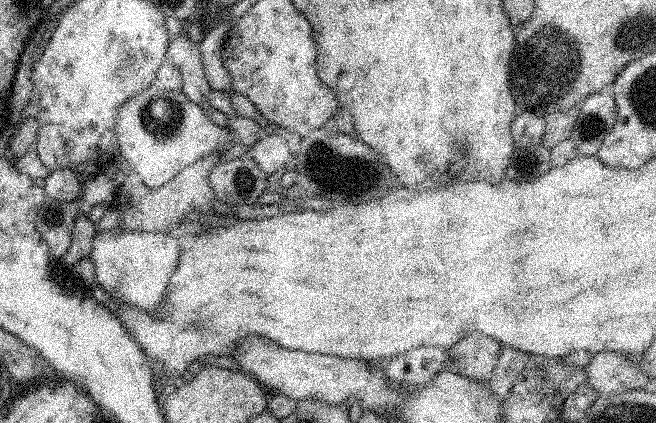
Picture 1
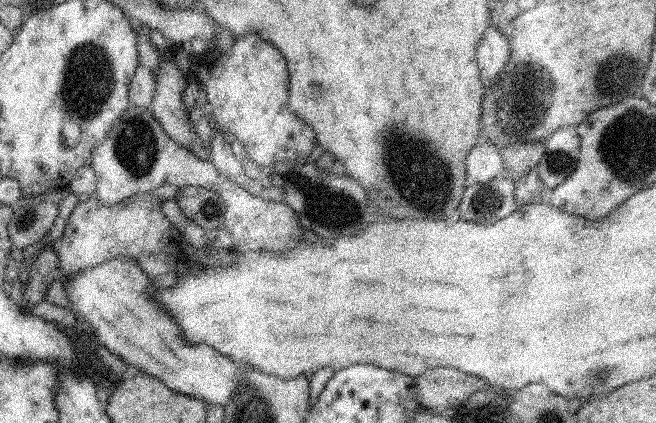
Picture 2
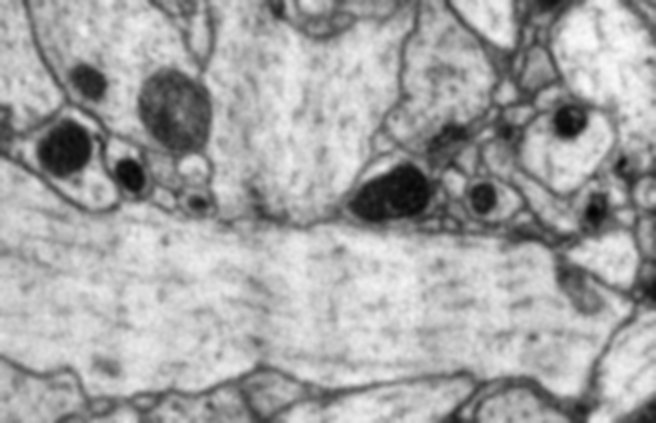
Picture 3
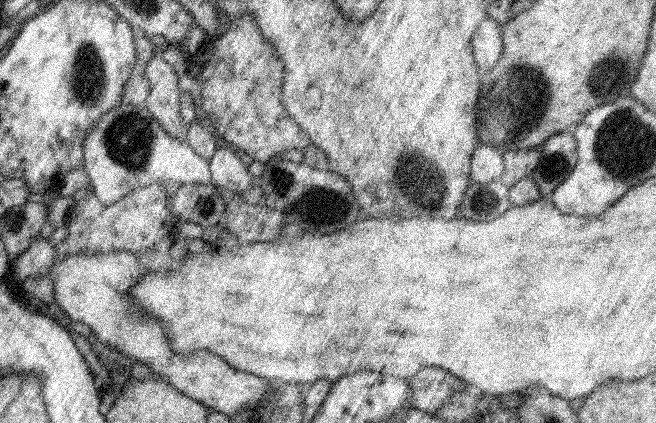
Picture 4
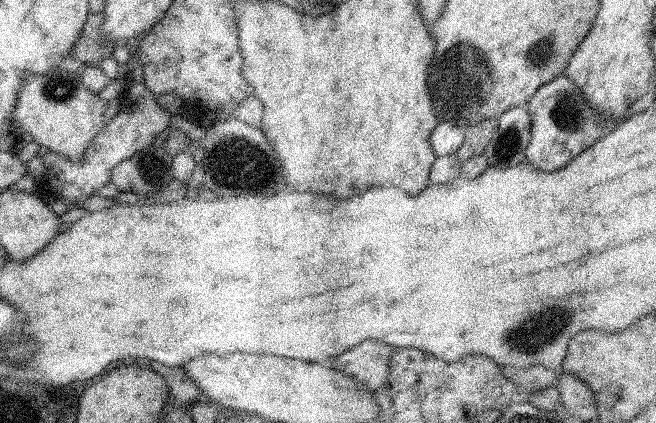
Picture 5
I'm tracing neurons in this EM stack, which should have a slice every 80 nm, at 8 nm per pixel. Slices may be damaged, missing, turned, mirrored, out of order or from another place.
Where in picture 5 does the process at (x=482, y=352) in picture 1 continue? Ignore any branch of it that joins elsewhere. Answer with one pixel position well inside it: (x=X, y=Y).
(x=370, y=362)

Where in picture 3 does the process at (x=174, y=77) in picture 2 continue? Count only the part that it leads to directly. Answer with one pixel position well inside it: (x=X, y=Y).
(x=539, y=70)

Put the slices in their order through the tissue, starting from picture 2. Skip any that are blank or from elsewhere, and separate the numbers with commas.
2, 4, 1, 3, 5

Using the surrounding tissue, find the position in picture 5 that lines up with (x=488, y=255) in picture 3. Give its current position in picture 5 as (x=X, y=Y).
(x=155, y=229)

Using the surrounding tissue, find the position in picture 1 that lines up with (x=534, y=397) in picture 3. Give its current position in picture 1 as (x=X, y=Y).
(x=200, y=380)

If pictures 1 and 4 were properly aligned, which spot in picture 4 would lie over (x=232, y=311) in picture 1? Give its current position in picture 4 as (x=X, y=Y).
(x=178, y=330)

